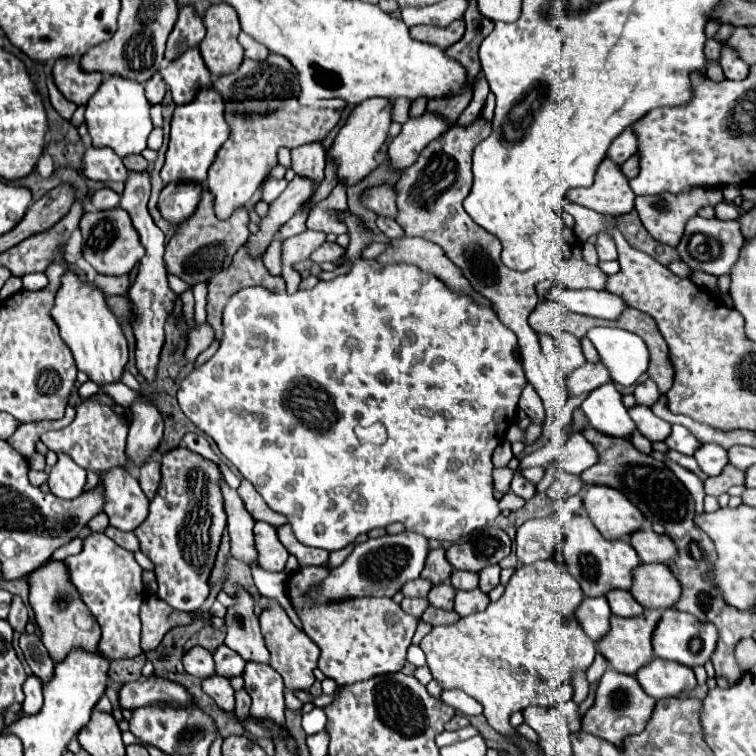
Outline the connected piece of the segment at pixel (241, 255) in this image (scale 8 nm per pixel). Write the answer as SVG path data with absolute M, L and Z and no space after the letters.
M246 244L234 254L230 268L214 274L208 280L208 304L206 322L214 328L214 338L222 338L222 308L230 294L244 286L266 286L272 292L286 292L286 282L282 276L270 276L262 264L262 256L248 256Z

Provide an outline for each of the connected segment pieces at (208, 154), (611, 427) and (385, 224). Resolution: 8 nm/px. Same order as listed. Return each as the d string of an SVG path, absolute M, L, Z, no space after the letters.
M214 88L198 92L198 96L184 106L176 106L172 114L172 130L170 130L170 144L166 150L166 162L160 170L160 178L164 184L170 182L206 182L206 172L214 162L218 148L226 142L230 130L224 120L224 102Z
M602 384L600 388L592 390L582 402L580 410L586 414L592 428L608 436L630 438L632 430L636 428L622 404L622 394L614 384Z
M378 216L376 220L378 228L389 238L401 238L404 230L398 225L395 219Z

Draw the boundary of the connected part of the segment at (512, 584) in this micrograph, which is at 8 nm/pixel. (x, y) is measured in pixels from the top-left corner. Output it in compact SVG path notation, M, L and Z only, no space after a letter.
M540 560L532 566L516 568L506 590L498 602L490 602L484 612L460 618L452 626L434 626L428 636L420 642L420 648L426 652L428 668L432 678L444 690L464 690L474 696L484 706L484 716L496 732L504 736L514 734L508 718L516 710L526 706L558 706L572 698L570 674L574 670L586 670L594 656L596 644L584 634L574 612L582 604L584 594L580 584L554 560Z

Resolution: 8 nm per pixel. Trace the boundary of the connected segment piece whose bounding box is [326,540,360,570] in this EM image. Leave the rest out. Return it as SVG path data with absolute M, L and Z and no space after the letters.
M356 540L354 544L348 544L348 546L346 546L346 548L342 548L342 550L334 550L334 552L330 554L328 562L326 562L326 568L330 568L330 570L332 570L332 568L340 566L340 564L342 564L342 562L348 558L348 554L354 550L354 546L356 546L358 542L360 542L360 540Z

